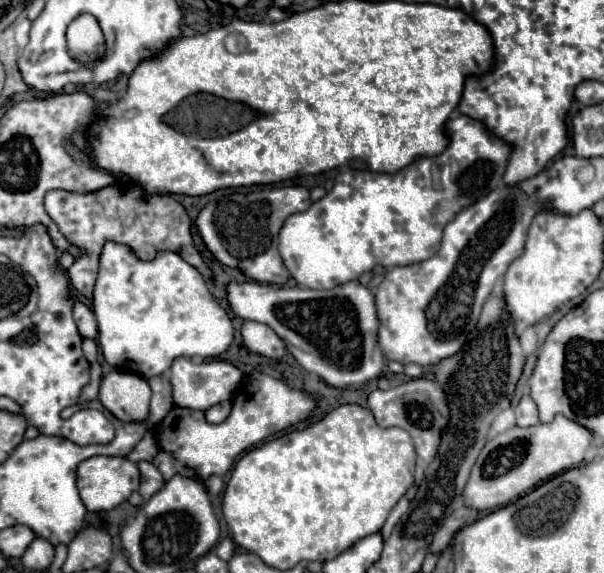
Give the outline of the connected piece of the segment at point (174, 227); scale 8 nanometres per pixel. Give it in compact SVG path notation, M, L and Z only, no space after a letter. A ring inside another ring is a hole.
M115 184L101 188L97 192L83 194L83 196L75 196L73 192L55 190L45 196L45 210L51 216L51 220L59 226L61 234L75 248L79 248L79 256L75 258L73 266L67 270L67 278L69 278L71 288L75 288L87 300L93 300L93 286L97 278L99 256L101 256L103 244L109 240L129 246L131 252L139 260L153 260L163 250L175 252L187 264L195 266L207 284L213 284L211 268L203 262L201 254L193 246L191 218L173 196L151 196L145 202L143 190L139 186L125 190Z

